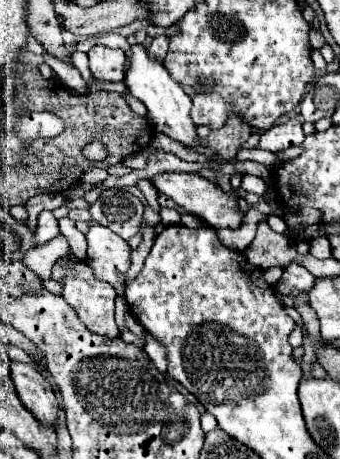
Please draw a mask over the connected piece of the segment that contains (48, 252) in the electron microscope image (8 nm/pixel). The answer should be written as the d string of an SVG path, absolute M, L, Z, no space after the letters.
M58 235L44 247L36 247L26 253L26 267L36 271L36 275L42 279L46 291L50 291L54 295L62 293L62 285L58 281L50 279L50 269L60 257L64 257L68 253L68 249L70 249L70 245L68 245L66 237Z

